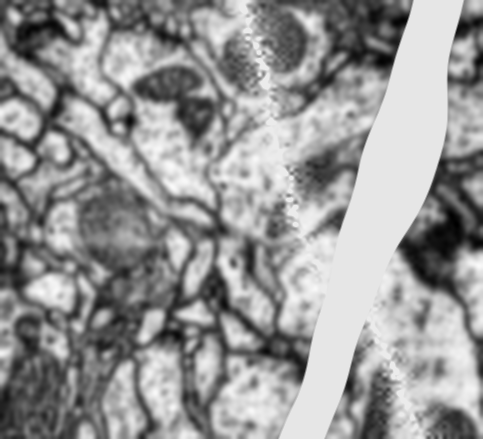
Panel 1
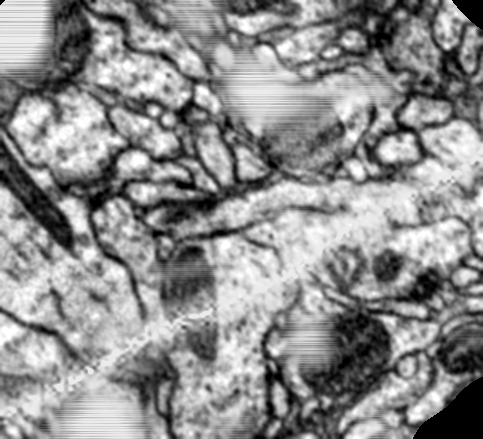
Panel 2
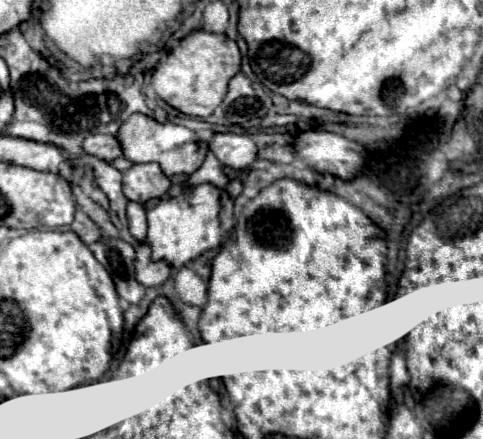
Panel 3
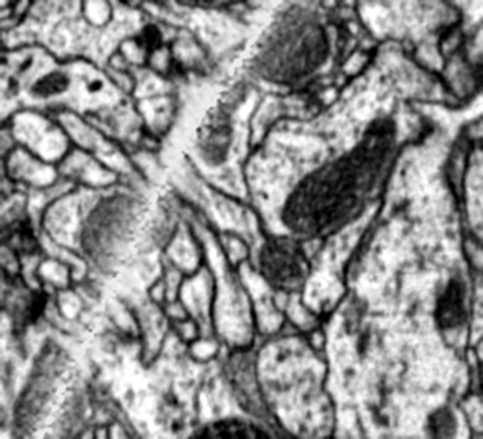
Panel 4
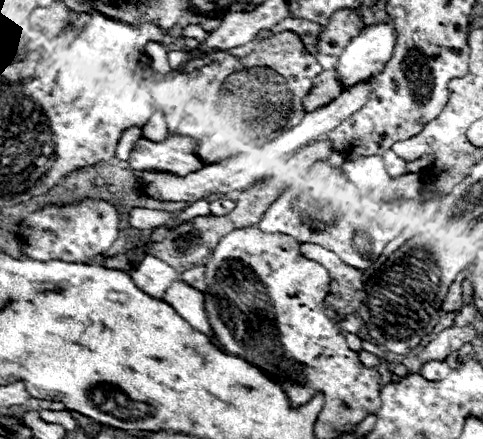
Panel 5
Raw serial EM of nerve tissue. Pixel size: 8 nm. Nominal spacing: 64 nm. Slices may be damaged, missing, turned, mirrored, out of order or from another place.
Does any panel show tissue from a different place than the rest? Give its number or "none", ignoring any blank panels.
3

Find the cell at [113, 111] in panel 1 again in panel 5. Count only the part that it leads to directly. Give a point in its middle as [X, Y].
[368, 172]

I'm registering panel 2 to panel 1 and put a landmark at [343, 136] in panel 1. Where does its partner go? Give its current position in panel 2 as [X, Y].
[206, 359]

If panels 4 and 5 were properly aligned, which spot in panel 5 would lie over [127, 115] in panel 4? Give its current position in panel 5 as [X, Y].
[370, 137]

